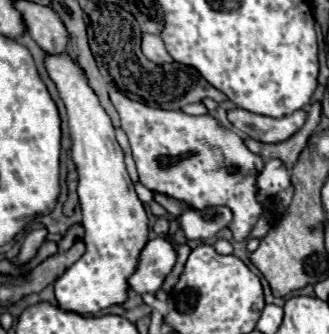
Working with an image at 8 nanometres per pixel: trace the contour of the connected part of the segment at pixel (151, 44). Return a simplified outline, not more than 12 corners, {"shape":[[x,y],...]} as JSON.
{"shape":[[142,35],[142,51],[154,63],[170,63],[158,35]]}

